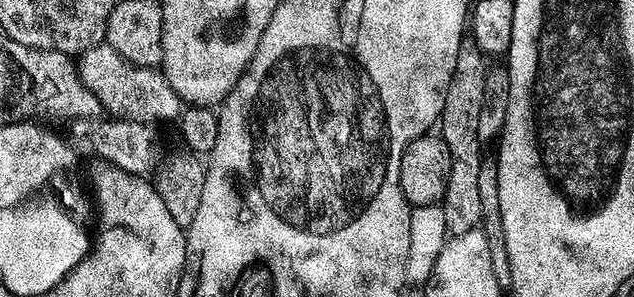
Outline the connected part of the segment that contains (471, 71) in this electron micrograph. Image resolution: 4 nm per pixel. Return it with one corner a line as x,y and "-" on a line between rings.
469,41
462,42
459,57
455,61
455,73
451,77
451,85
447,89
447,97
439,120
439,134
447,141
453,158
451,177
443,200
446,229
450,236
476,231
482,222
478,178
483,160
481,153
483,125
479,121
479,113
485,104
486,74
487,62
485,63
484,57
481,56
480,49

